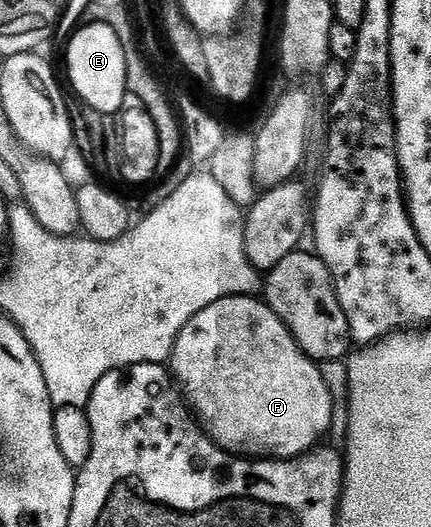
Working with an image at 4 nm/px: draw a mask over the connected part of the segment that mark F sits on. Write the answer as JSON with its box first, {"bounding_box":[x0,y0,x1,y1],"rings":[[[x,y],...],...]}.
{"bounding_box":[168,297,332,459],"rings":[[[221,297],[212,307],[204,307],[200,315],[196,315],[180,331],[180,335],[174,344],[174,350],[168,362],[172,370],[173,380],[180,390],[181,396],[188,402],[193,416],[202,426],[207,437],[214,444],[219,445],[226,453],[232,453],[247,459],[285,459],[287,457],[299,457],[302,453],[308,453],[319,444],[321,437],[325,438],[330,432],[332,423],[332,395],[328,395],[328,387],[324,387],[324,379],[320,375],[318,365],[306,352],[294,341],[294,336],[288,331],[288,327],[280,318],[270,310],[265,300],[253,297]]]}

